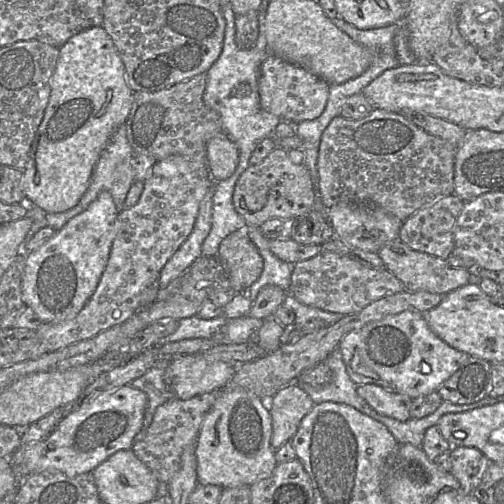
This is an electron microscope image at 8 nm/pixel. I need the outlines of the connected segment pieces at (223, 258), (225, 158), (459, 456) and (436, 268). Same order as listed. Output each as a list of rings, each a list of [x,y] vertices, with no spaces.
[[[245,228],[232,232],[221,242],[218,257],[226,270],[233,293],[249,288],[264,268],[263,258]]]
[[[222,132],[208,141],[207,159],[213,181],[225,180],[237,167],[238,147],[225,132]]]
[[[452,447],[450,456],[450,473],[457,479],[464,493],[471,493],[482,481],[490,460],[473,447]]]
[[[399,237],[385,244],[377,254],[382,259],[385,268],[402,282],[405,290],[410,292],[426,291],[446,295],[466,285],[470,280],[468,269],[453,267],[447,260],[412,250]]]

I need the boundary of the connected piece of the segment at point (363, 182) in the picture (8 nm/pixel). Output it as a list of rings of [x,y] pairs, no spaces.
[[[374,108],[367,117],[359,120],[337,116],[321,136],[317,195],[326,210],[339,203],[369,205],[383,209],[404,222],[418,210],[454,194],[455,150],[452,144],[429,134],[401,113]]]

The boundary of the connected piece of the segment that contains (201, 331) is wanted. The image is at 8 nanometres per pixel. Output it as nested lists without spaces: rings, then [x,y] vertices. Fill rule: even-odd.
[[[197,314],[182,318],[177,330],[158,341],[158,345],[177,342],[183,339],[209,338],[224,326],[228,320],[224,316],[203,319]]]

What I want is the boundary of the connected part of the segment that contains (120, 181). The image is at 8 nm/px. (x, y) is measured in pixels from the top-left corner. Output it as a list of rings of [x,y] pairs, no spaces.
[[[122,124],[113,133],[108,143],[102,150],[96,164],[94,165],[89,187],[78,204],[64,212],[48,213],[46,216],[48,226],[52,227],[56,231],[60,230],[69,220],[86,210],[102,191],[110,192],[118,210],[123,210],[127,194],[135,181],[133,169],[133,159],[135,154],[136,153],[134,153],[134,150],[132,149],[127,138],[126,124]]]

